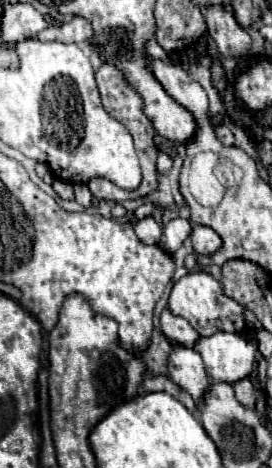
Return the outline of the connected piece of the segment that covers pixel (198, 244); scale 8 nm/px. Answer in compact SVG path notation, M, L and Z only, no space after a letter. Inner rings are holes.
M195 225L191 229L191 243L193 243L193 249L199 253L199 255L209 255L209 253L215 253L215 249L219 249L219 235L211 229L211 227L205 227L205 225Z

